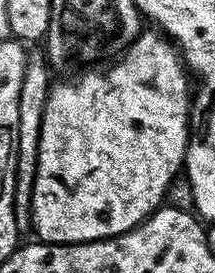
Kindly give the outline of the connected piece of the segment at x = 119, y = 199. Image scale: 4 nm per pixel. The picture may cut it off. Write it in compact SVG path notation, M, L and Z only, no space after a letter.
M145 29L139 36L137 36L126 49L120 58L120 62L113 64L109 70L88 70L85 74L80 74L77 78L72 78L69 82L57 81L53 85L52 90L48 93L46 100L46 112L42 112L42 128L40 129L40 139L38 140L38 164L36 165L36 179L34 180L34 188L32 189L32 225L31 229L36 230L35 237L39 241L55 244L57 246L73 246L79 242L97 242L99 238L116 238L120 234L124 234L127 230L132 230L140 222L146 221L155 210L161 209L164 202L164 193L168 191L168 186L172 183L173 178L181 173L184 166L184 156L188 153L188 131L190 129L190 111L192 109L192 100L194 97L193 83L188 83L190 79L189 71L186 69L186 63L180 57L180 51L176 49L175 42L171 38L165 36L163 33L157 32L155 29Z

